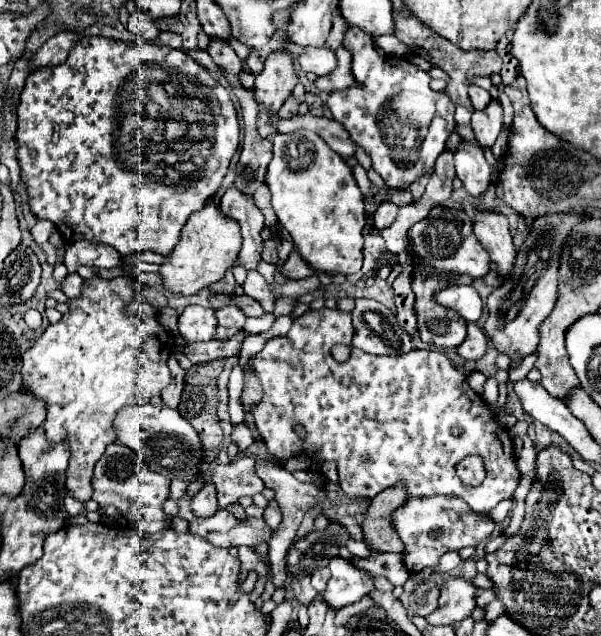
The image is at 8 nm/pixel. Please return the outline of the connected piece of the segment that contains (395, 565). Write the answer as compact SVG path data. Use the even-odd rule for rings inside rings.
M376 553L370 555L368 559L350 557L350 563L354 563L358 569L364 569L372 575L386 577L392 585L404 585L406 579L410 577L410 573L402 563L402 553Z

